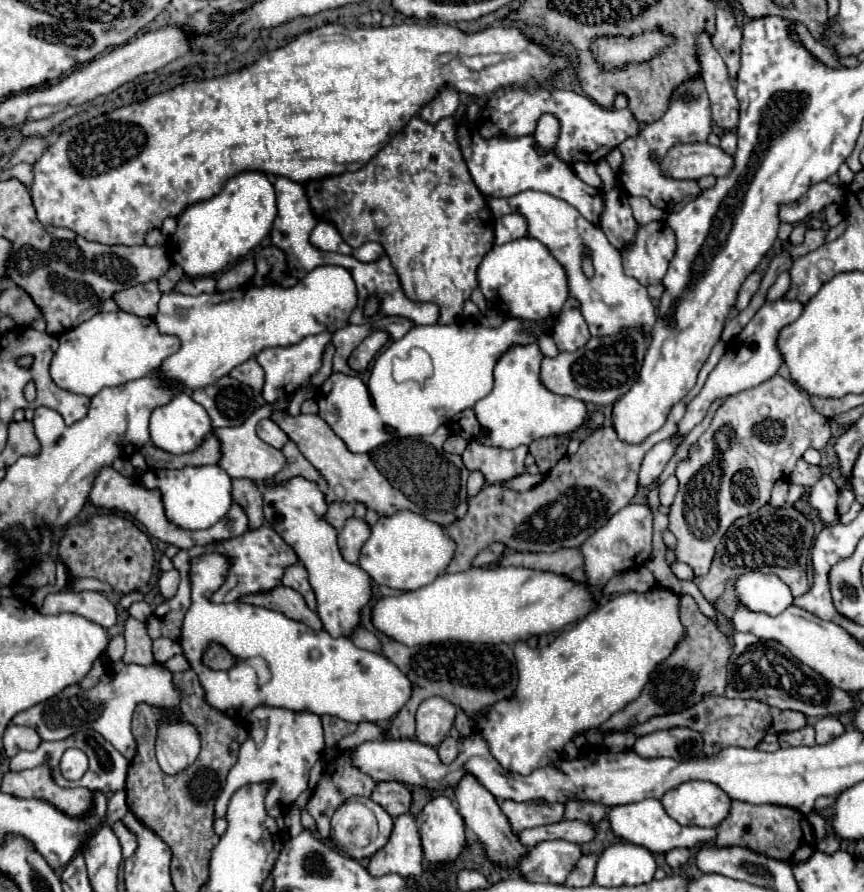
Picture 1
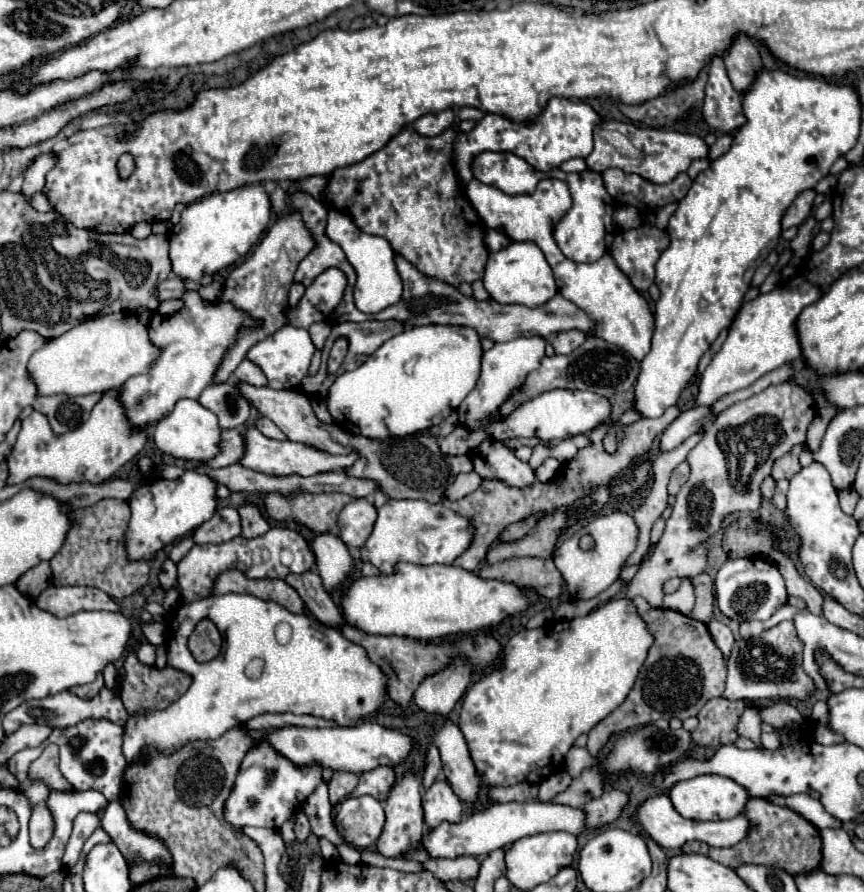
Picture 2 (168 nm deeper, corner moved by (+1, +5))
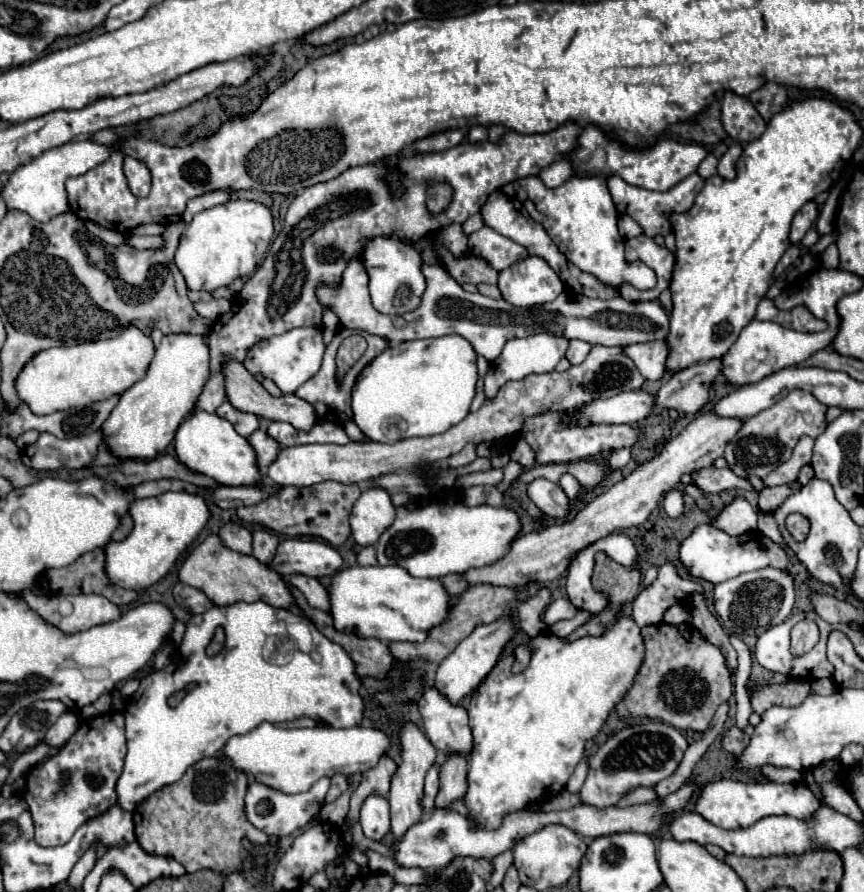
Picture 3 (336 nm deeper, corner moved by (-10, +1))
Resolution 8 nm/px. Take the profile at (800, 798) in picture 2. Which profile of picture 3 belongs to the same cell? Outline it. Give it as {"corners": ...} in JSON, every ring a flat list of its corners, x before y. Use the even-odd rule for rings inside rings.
{"corners":[[734,779,712,781,702,787,694,811,702,815,706,821,722,827,722,829,740,829,750,827,762,817,768,815,790,815,796,819,812,819,814,811,820,811,824,803,812,795,812,791,802,783,742,783]]}

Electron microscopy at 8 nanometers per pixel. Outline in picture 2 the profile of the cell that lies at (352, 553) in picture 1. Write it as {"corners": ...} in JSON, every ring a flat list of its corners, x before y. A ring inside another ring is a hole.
{"corners":[[365,497,351,499,339,513,339,529,341,539,347,547,361,547,371,535,371,527,375,525,377,509]]}

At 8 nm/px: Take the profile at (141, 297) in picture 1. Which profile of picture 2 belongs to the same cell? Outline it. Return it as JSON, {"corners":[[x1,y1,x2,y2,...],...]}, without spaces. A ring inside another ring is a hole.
{"corners":[[173,275,173,277,169,277,167,281,163,281,159,285,159,299,161,301,165,301,165,299,179,299,179,297,183,297,185,291,187,291,187,287,185,287,183,279]]}

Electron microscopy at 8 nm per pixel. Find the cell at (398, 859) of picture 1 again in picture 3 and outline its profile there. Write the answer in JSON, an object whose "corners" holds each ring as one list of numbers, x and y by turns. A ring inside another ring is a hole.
{"corners":[[412,723,404,725,402,735,402,765,398,767,396,775,392,777,392,789,390,789,390,815,392,815,392,835,394,839,402,839,402,835,414,825,422,821,422,795,424,795,424,777,426,771,434,765,436,761,436,749,428,741,428,737]]}

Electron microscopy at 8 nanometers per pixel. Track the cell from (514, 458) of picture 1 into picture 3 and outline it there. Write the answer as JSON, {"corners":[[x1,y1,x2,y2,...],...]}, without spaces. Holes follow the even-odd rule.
{"corners":[[534,479,532,483,528,483,528,497,548,517,564,519,570,513,570,501,566,493,548,479]]}

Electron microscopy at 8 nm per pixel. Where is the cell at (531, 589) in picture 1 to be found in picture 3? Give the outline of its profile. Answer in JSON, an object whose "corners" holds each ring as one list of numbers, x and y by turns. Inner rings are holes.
{"corners":[[398,565,350,567,342,569,330,587,330,613,338,631,356,633,360,637,376,637,384,643,422,641,434,623,442,623,442,615,450,611,450,595,440,579,412,577]]}

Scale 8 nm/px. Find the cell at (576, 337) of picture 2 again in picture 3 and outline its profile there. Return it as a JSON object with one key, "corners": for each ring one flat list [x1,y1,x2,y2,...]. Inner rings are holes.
{"corners":[[572,339,572,341,570,341,570,347,568,347,568,351,566,351,566,359,568,359,572,365,578,365,578,363,582,363,582,361,586,359,586,355,590,353,590,349,592,349,590,343,580,341,580,339]]}

